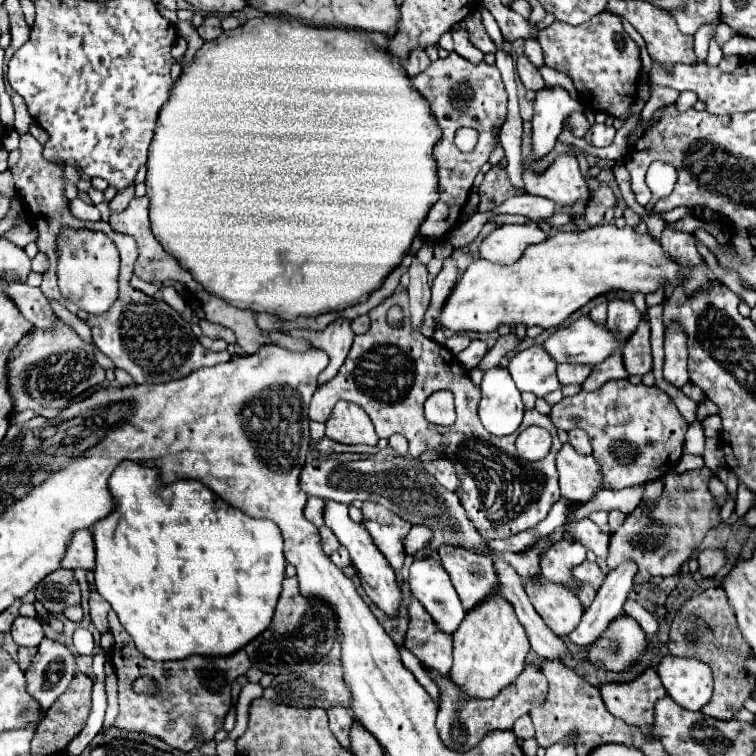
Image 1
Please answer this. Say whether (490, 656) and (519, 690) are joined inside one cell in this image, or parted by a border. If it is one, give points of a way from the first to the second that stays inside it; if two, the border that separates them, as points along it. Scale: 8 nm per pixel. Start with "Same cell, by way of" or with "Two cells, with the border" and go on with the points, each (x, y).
Two cells, with the border (448, 674), (451, 675), (453, 682), (456, 682), (459, 688), (471, 698), (491, 699), (505, 686), (515, 682), (517, 676), (523, 671), (527, 660)

